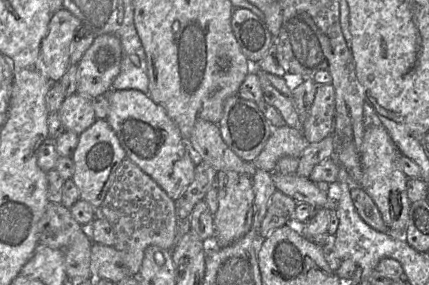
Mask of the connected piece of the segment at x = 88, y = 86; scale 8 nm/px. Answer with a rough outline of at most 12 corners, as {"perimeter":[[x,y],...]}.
{"perimeter":[[114,34],[96,36],[77,64],[76,93],[106,95],[120,72]]}

